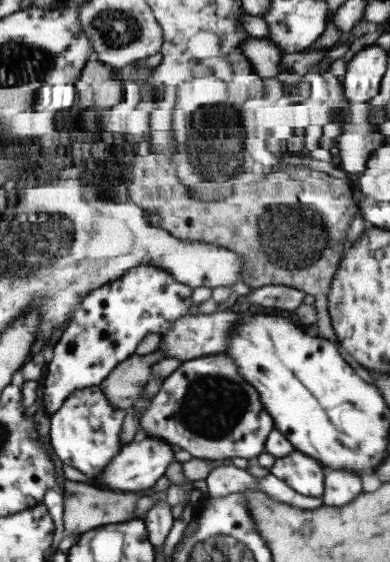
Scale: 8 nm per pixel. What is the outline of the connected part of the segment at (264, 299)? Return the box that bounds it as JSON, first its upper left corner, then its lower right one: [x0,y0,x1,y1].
[246,285,307,311]

